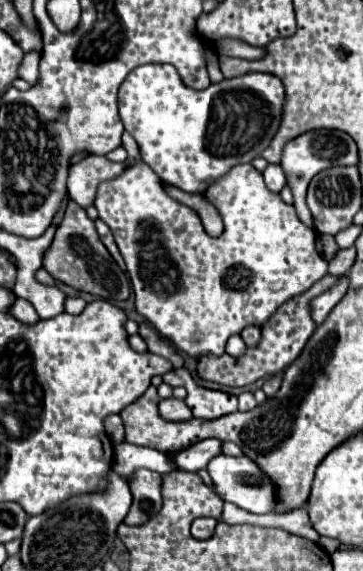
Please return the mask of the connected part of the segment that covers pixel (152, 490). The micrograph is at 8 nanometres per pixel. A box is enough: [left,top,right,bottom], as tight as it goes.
[124,469,162,525]

